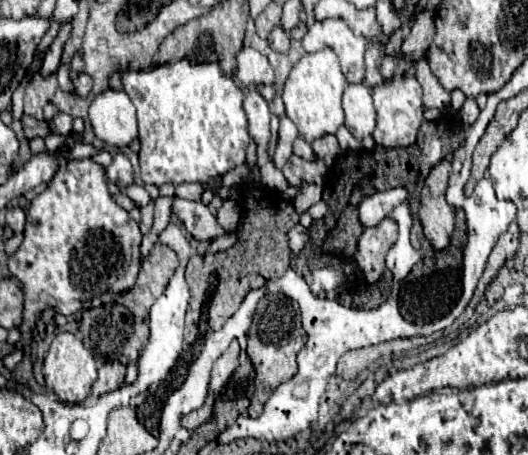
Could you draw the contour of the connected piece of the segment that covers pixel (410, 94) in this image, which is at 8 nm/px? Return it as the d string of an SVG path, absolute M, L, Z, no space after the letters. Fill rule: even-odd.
M394 76L392 80L386 80L372 88L374 108L378 112L378 124L372 132L376 144L386 148L404 148L416 142L416 134L422 122L422 88L414 76Z

